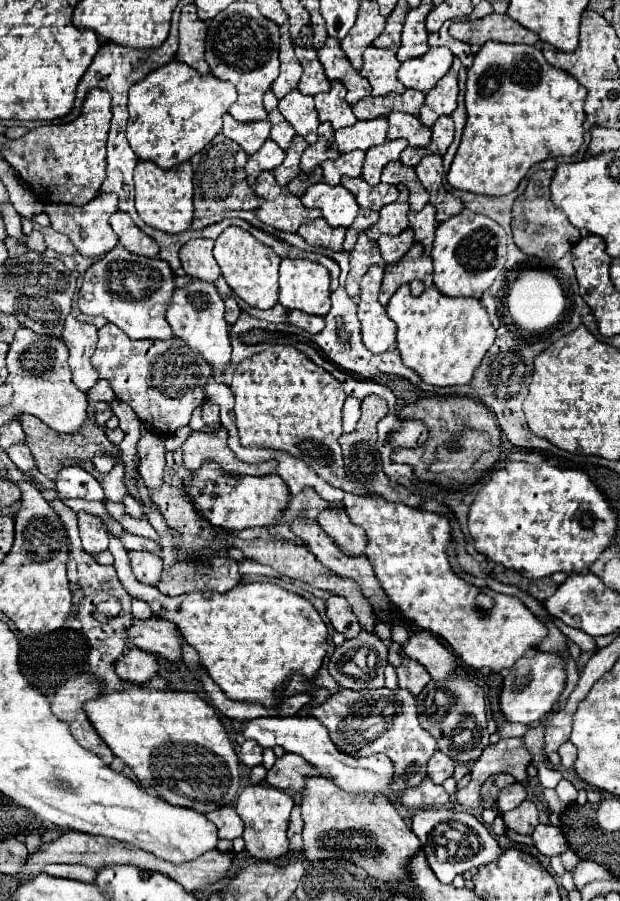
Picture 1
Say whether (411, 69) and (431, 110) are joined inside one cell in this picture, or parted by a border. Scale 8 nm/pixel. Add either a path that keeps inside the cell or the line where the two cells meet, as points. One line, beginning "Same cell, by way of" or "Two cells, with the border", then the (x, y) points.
Two cells, with the border (425, 93), (432, 90), (448, 73), (455, 57)

